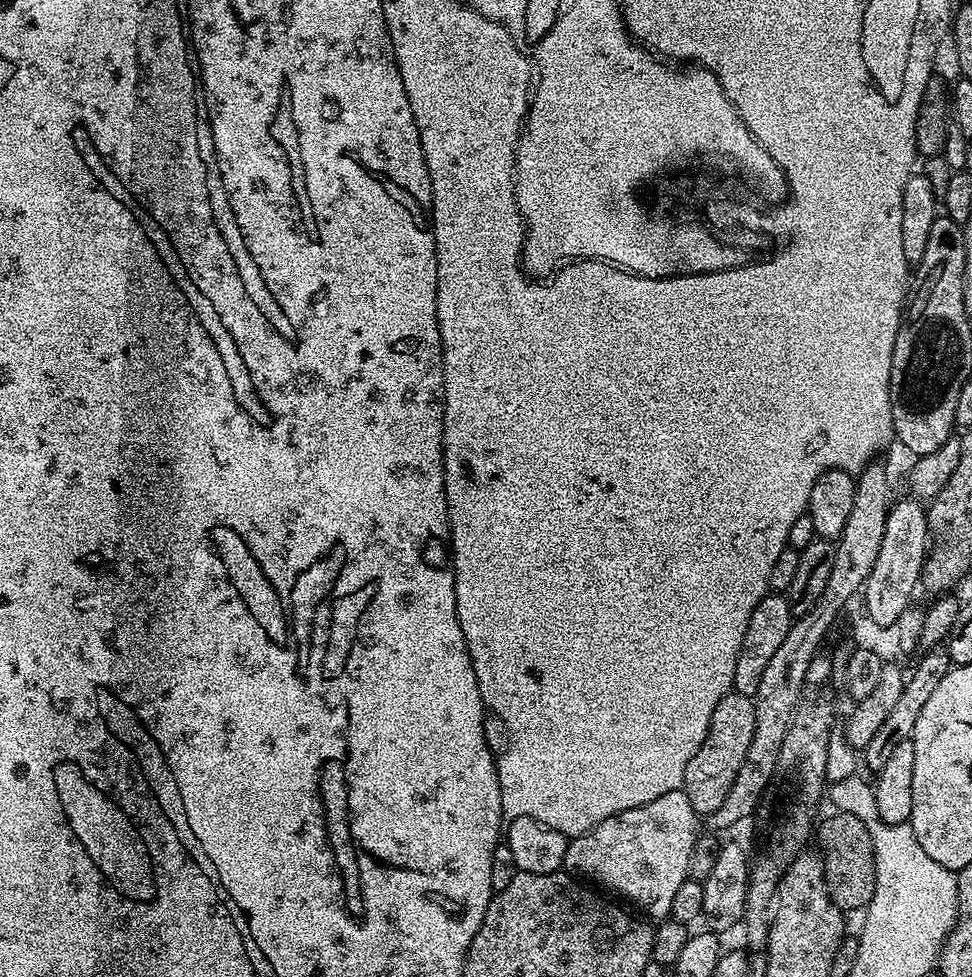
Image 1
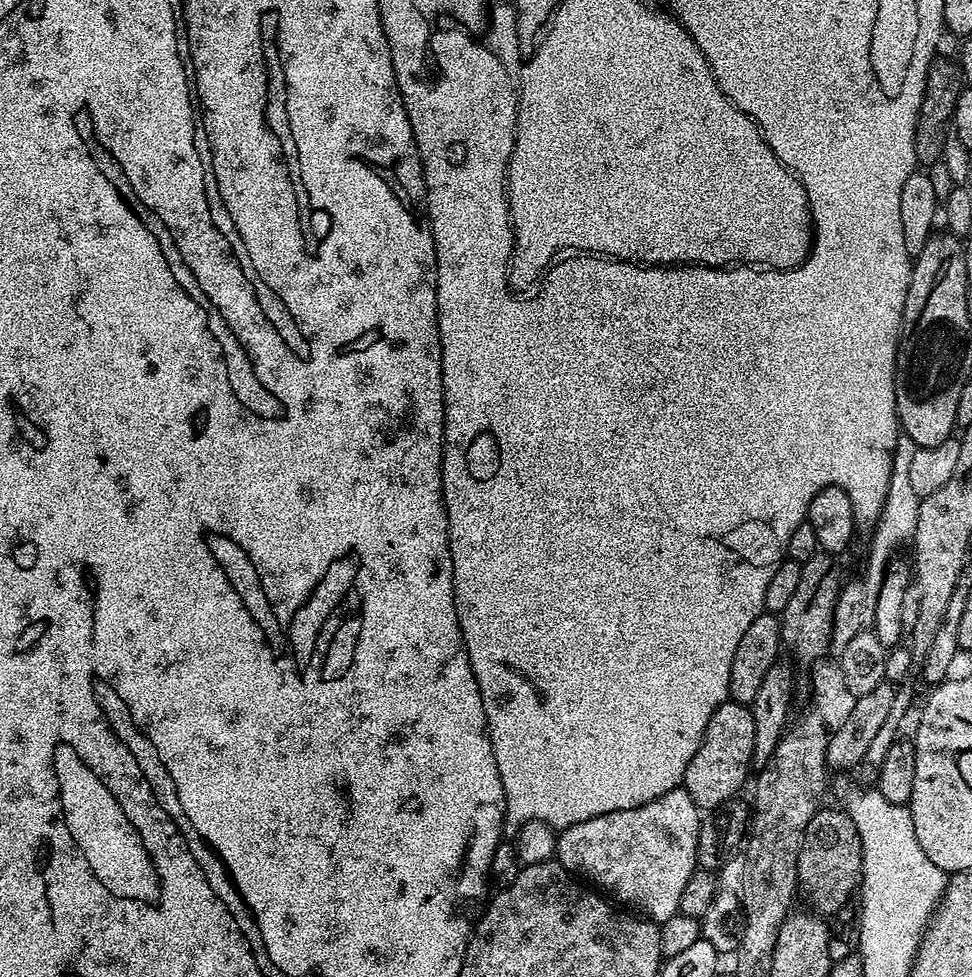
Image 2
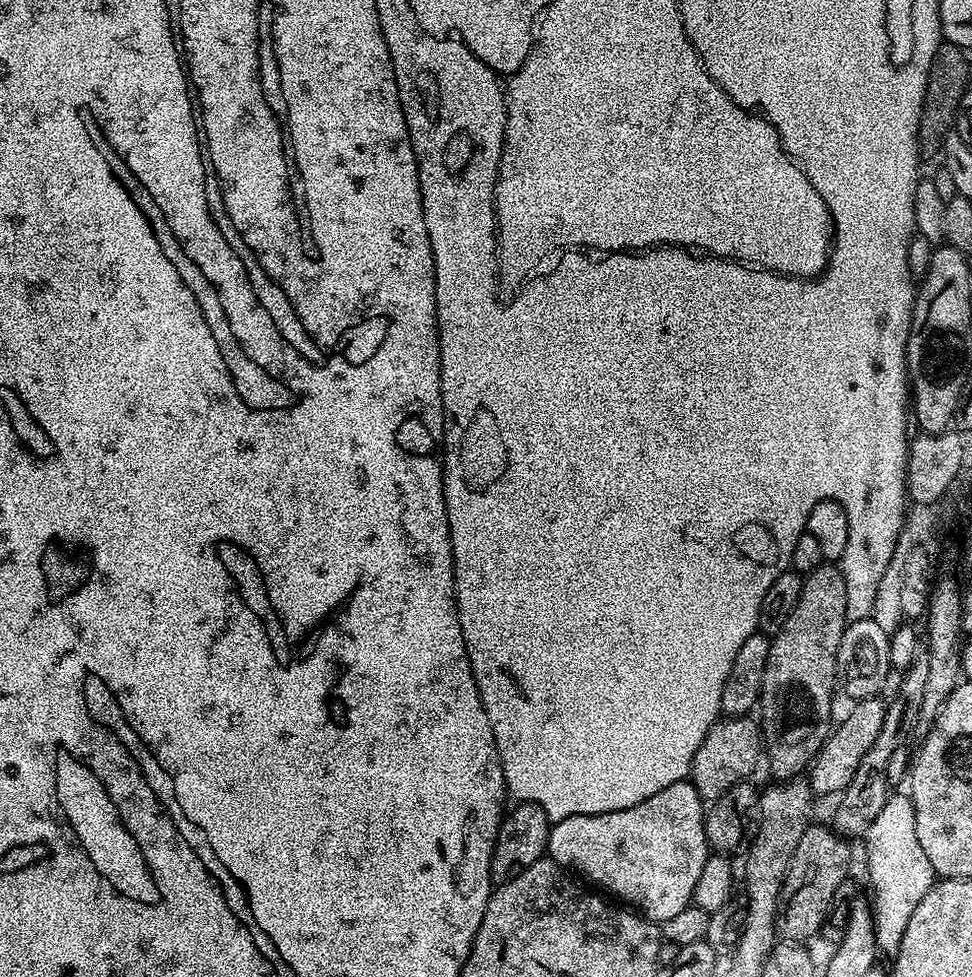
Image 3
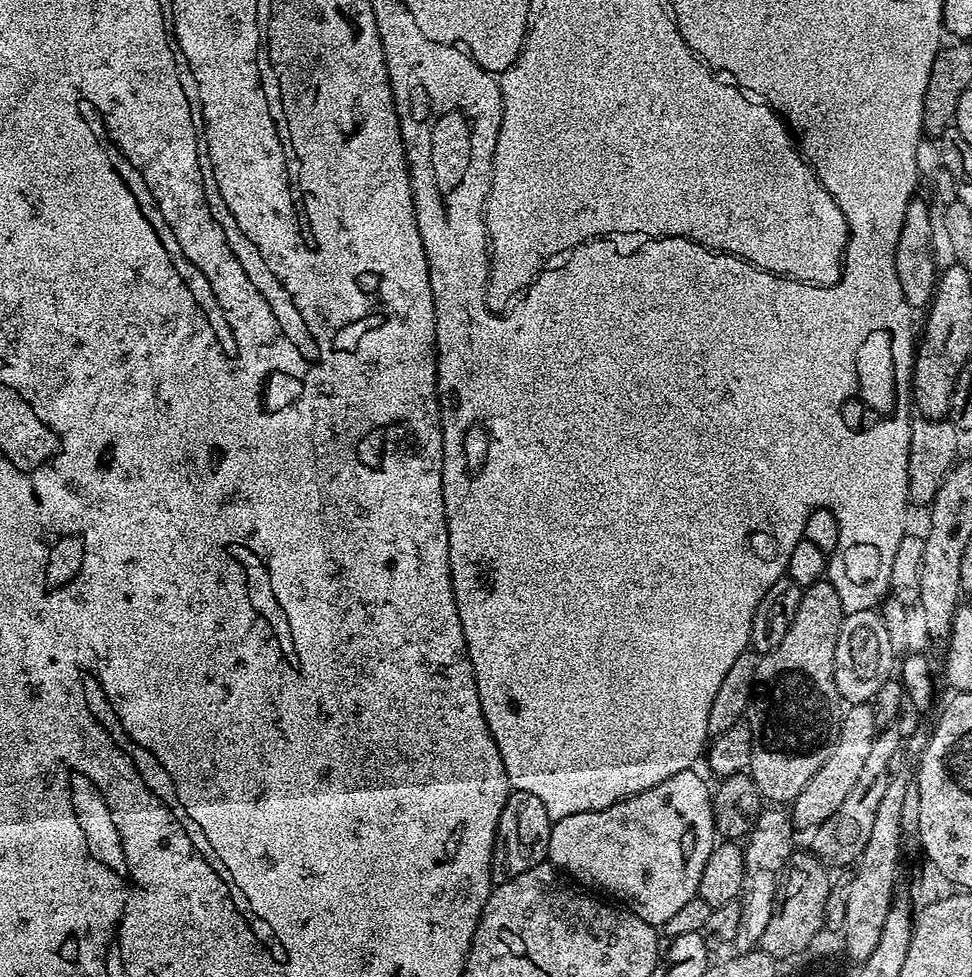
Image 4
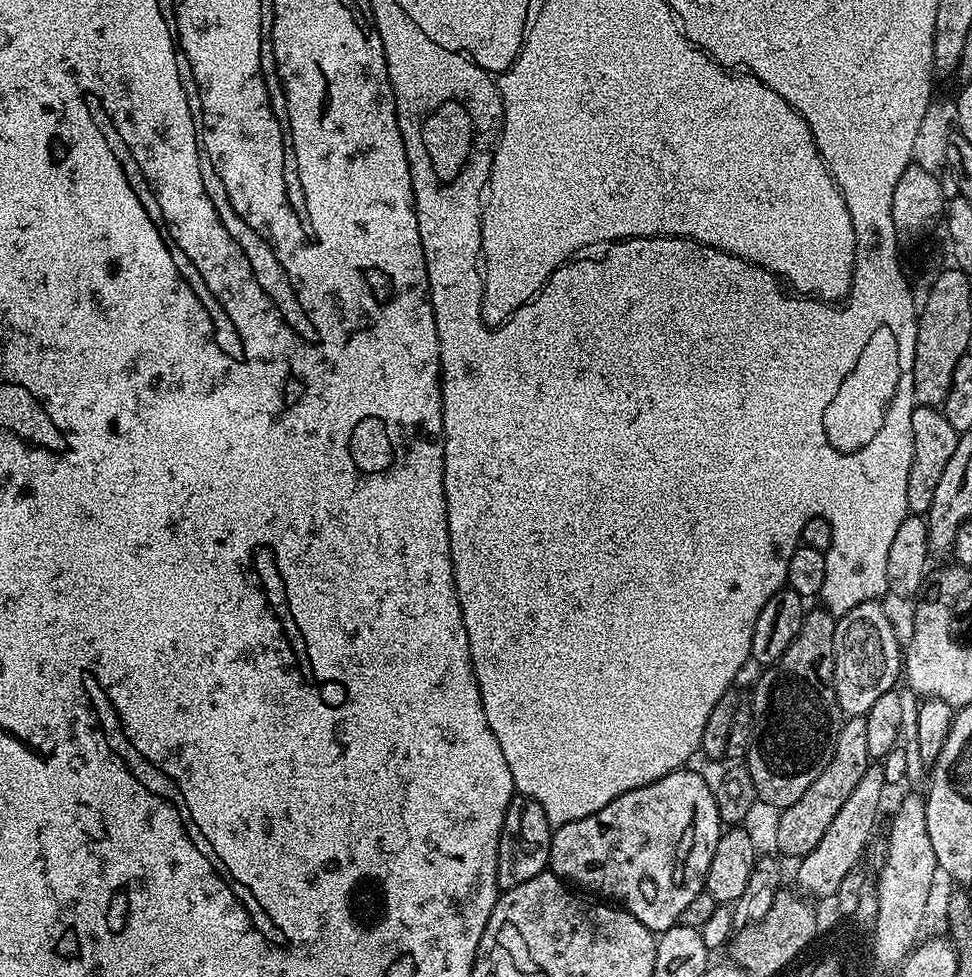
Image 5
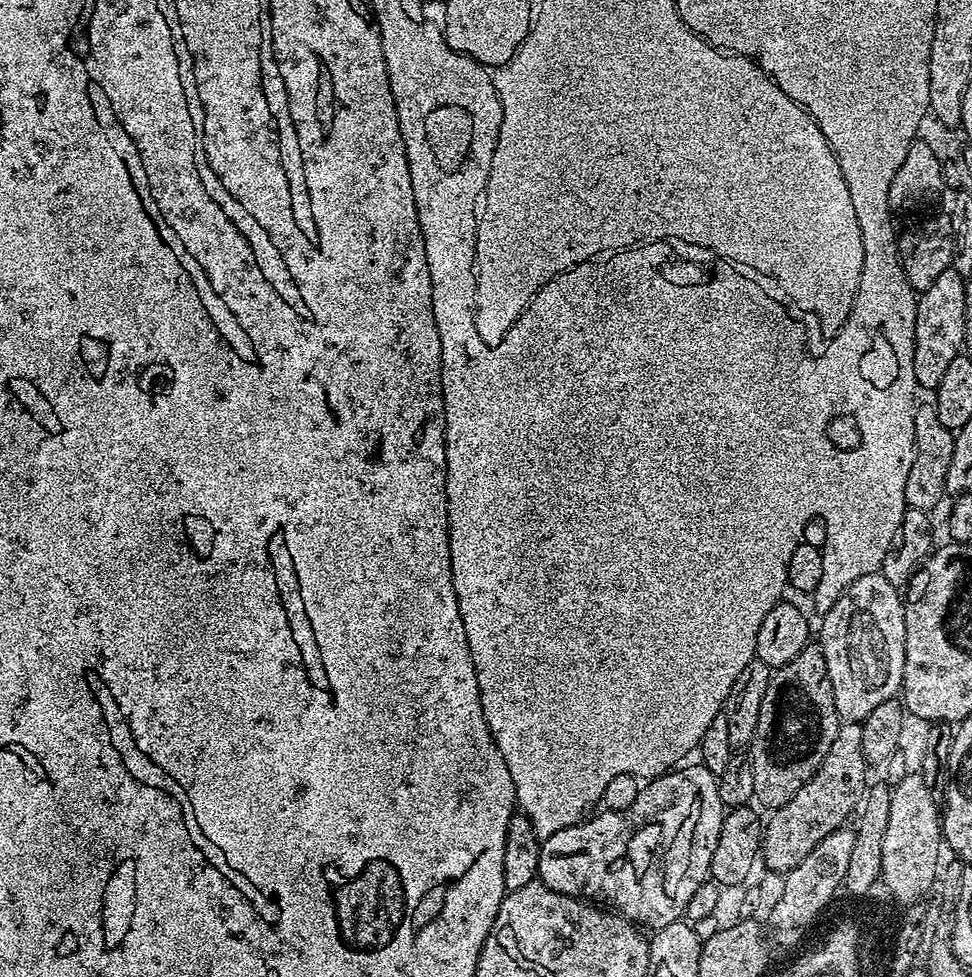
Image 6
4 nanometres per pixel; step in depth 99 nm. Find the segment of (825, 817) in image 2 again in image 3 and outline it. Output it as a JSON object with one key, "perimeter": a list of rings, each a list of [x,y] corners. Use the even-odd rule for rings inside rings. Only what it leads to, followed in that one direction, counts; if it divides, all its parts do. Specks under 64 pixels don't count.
{"perimeter":[[[813,823],[802,834],[788,864],[788,874],[776,909],[776,930],[785,941],[808,942],[820,931],[832,908],[835,891],[846,883],[849,841],[831,827]]]}

